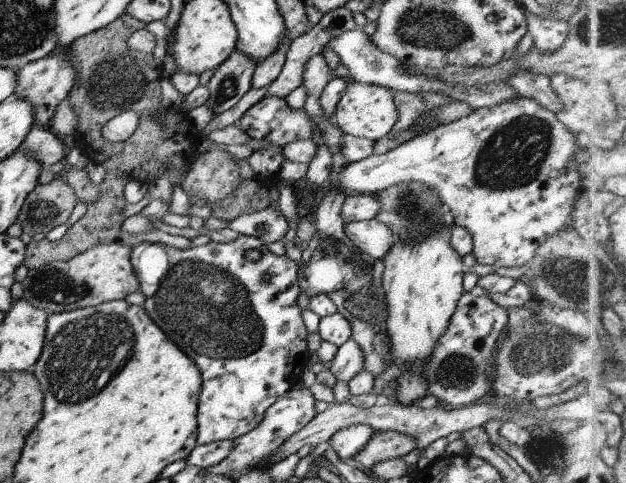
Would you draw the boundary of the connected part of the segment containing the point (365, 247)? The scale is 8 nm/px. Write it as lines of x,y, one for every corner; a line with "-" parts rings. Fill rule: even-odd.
377,220
349,222
343,226
346,238
362,253
375,259
384,258
384,254
394,244
390,229

